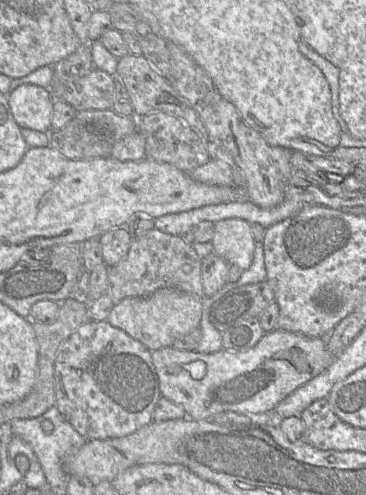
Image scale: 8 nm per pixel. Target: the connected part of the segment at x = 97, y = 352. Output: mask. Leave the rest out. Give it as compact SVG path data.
M88 320L59 347L54 365L55 405L62 416L86 440L128 436L153 422L153 411L161 397L151 351L107 320Z

